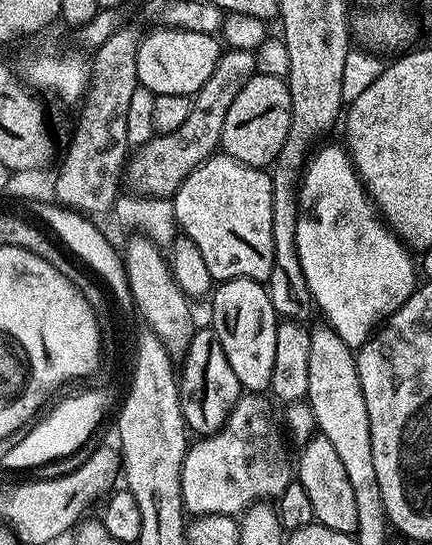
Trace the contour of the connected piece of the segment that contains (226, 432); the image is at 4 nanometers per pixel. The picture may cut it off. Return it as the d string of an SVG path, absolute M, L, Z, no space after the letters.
M242 395L236 401L231 416L218 432L205 436L191 446L184 455L182 467L182 499L187 512L192 515L202 513L243 514L246 506L257 499L278 499L282 491L294 480L294 465L288 462L284 441L276 434L276 425L268 414L268 405L260 395Z

